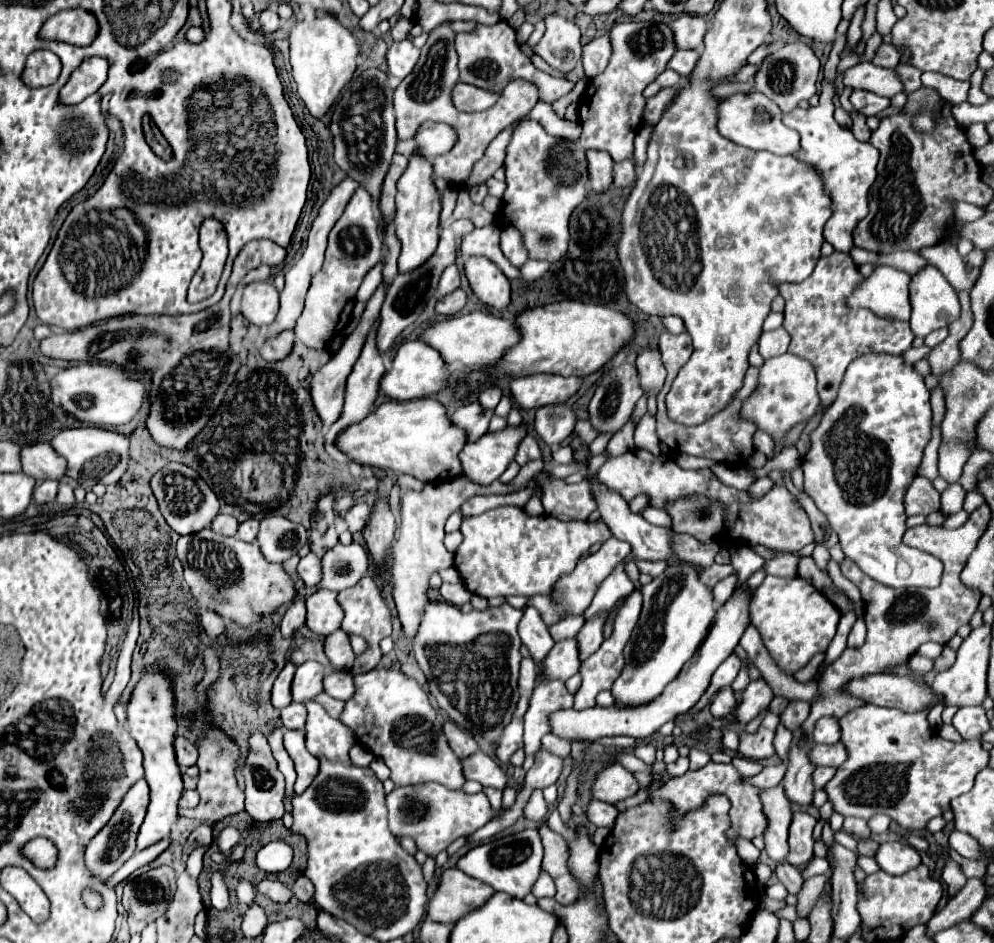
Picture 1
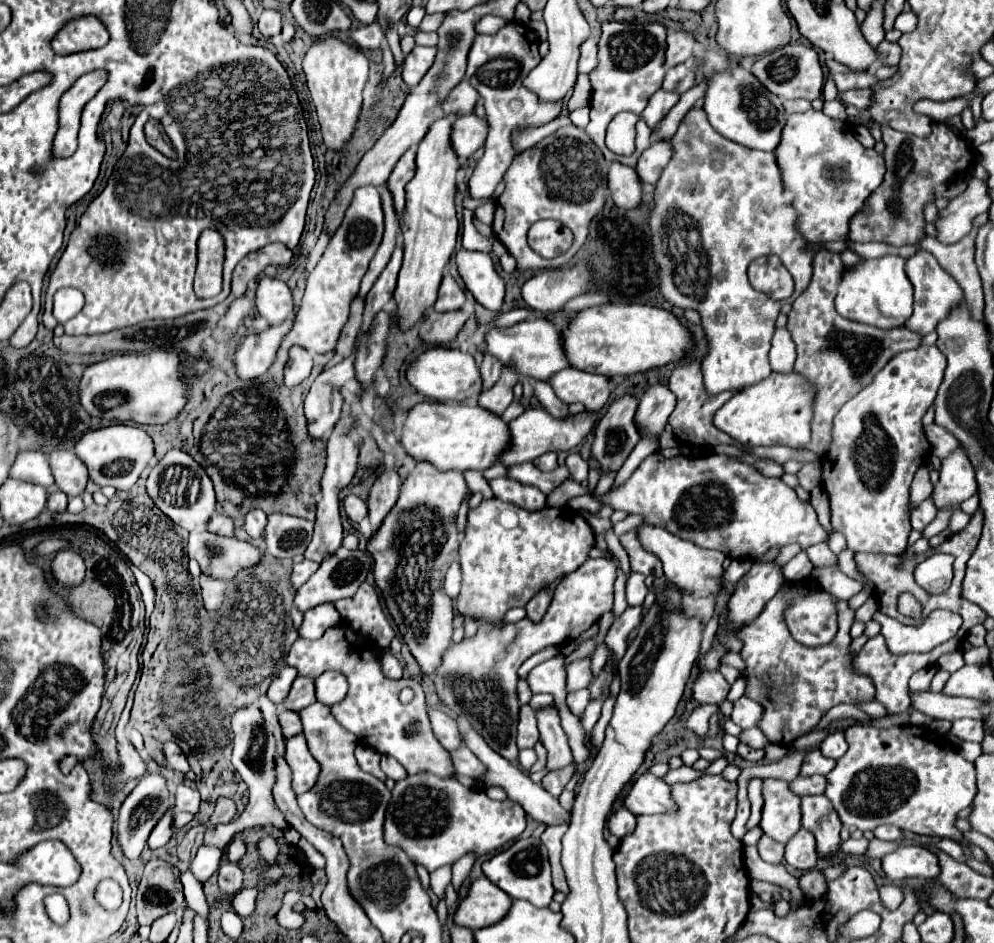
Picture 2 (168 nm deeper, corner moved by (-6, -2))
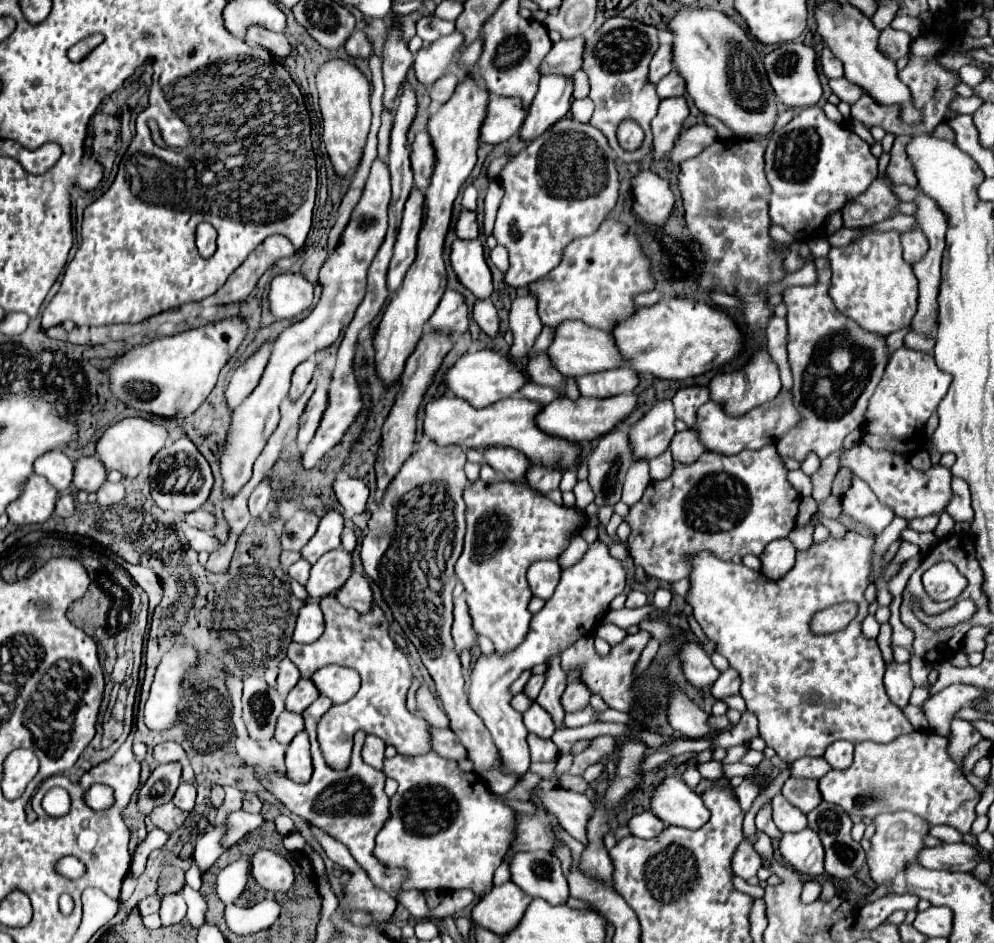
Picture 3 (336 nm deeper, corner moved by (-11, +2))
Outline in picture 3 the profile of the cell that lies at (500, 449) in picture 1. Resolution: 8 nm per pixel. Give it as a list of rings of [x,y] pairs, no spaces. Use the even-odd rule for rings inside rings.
[[[620,394],[620,396],[612,396],[612,398],[578,398],[578,400],[554,400],[548,406],[544,406],[534,422],[536,426],[546,432],[548,436],[556,436],[556,438],[564,438],[568,442],[582,442],[582,440],[594,440],[606,432],[610,432],[620,420],[624,420],[630,410],[636,404],[636,396],[634,394]]]

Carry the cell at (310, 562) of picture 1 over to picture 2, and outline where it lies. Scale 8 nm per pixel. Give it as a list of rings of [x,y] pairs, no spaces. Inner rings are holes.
[[[303,560],[303,562],[295,564],[293,566],[293,572],[291,572],[291,584],[293,584],[293,588],[303,586],[317,568],[319,568],[319,564],[317,562],[311,562],[311,560]]]

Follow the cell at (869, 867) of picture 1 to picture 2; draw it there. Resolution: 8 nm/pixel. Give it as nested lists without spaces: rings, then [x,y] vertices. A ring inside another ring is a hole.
[[[894,883],[886,884],[881,886],[878,890],[883,905],[887,909],[892,911],[899,907],[903,900],[903,893],[897,885]]]

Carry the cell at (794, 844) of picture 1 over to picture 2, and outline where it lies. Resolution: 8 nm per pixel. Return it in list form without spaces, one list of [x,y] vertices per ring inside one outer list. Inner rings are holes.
[[[801,828],[785,846],[785,862],[797,870],[813,870],[817,866],[815,836]]]

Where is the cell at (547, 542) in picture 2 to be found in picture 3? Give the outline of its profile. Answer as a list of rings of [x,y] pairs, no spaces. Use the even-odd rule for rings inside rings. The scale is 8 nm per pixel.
[[[478,480],[474,484],[468,484],[464,490],[464,502],[468,530],[464,552],[456,562],[456,576],[466,588],[466,604],[472,616],[472,626],[478,634],[488,636],[494,642],[494,648],[504,654],[524,640],[532,618],[532,614],[526,612],[526,604],[532,598],[526,570],[532,562],[558,560],[558,556],[570,546],[570,540],[584,528],[586,518],[580,508],[558,506],[546,496],[540,496],[538,492],[532,492],[530,488],[524,488],[510,480],[500,480],[496,484],[484,484],[482,480]]]

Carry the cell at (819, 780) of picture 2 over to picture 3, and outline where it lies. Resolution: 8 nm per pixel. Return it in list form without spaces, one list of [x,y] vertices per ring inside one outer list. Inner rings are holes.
[[[788,778],[786,784],[782,786],[782,794],[788,802],[798,806],[804,814],[814,810],[822,802],[818,782],[810,778]]]

